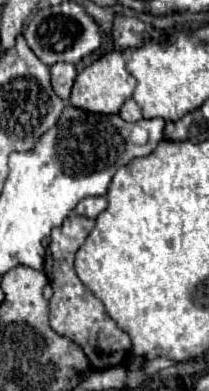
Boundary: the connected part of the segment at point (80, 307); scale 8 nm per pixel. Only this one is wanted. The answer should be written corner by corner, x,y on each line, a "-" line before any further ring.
78,213
68,215
66,223
62,223
62,227
56,227
52,231
50,247
48,247
46,259
44,259
46,261
44,273
48,277
48,283
54,289
54,295
50,299
50,327
58,335
68,337
76,345
80,345
94,371
104,371
104,369
126,363
126,359
132,351
132,341
130,341
130,335
124,333
112,321
112,317
106,313
104,305
90,291
86,291
86,287
82,285
82,281
78,279
78,275
74,271
74,255
82,247
82,243
86,241
86,237
94,229
94,225
96,225
96,221
88,219
84,215
78,215

